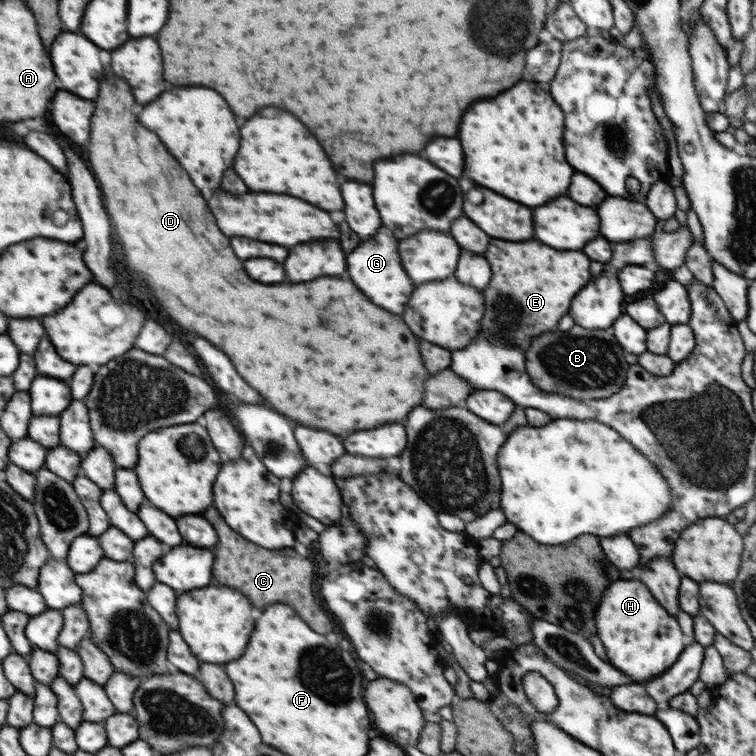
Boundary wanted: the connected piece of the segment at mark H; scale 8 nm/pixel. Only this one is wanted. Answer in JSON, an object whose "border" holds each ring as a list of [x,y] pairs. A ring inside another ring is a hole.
{"border":[[[633,578],[612,584],[608,596],[604,596],[604,604],[600,604],[600,616],[596,616],[596,620],[600,620],[600,624],[596,624],[598,635],[610,664],[634,682],[646,682],[664,675],[685,650],[684,636],[676,618],[654,600],[654,594],[642,582]]]}

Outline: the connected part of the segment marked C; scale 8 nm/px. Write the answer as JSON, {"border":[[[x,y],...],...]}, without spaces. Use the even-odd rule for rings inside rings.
{"border":[[[214,506],[208,508],[204,516],[216,528],[220,538],[220,542],[216,544],[216,564],[218,564],[216,568],[220,570],[220,576],[222,576],[220,582],[224,586],[232,586],[240,590],[256,608],[266,608],[276,600],[282,604],[292,604],[292,608],[296,608],[296,612],[304,616],[304,622],[318,634],[328,634],[332,632],[332,628],[336,628],[336,616],[328,612],[328,606],[320,596],[320,564],[316,564],[316,560],[308,560],[308,556],[300,556],[296,548],[286,548],[286,550],[260,548],[258,550],[256,544],[244,540],[238,532],[230,528]]]}

